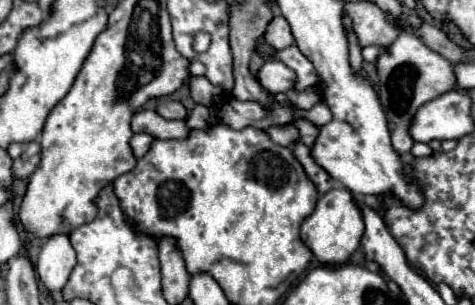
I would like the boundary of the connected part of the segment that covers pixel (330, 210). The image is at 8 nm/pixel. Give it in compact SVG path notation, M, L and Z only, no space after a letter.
M335 188L335 190L329 190L327 194L323 194L317 200L313 214L301 224L303 244L315 254L315 258L321 264L329 264L329 266L347 264L349 258L353 256L353 252L359 248L363 232L365 232L365 226L363 226L361 210L357 208L353 194L345 188Z

